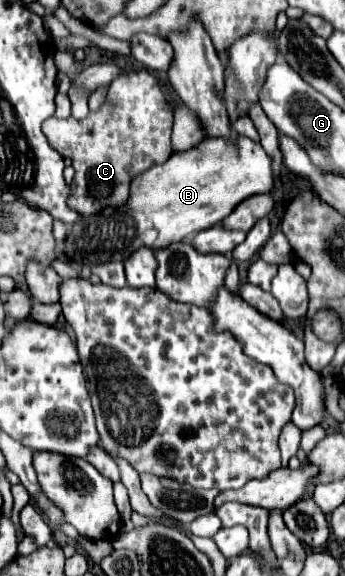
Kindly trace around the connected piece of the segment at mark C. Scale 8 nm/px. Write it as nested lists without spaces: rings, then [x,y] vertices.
[[[132,70],[132,72],[120,74],[112,82],[104,104],[82,120],[76,120],[74,116],[64,118],[64,120],[54,118],[54,116],[48,118],[42,124],[42,132],[46,134],[46,138],[50,140],[50,146],[56,152],[60,152],[62,156],[72,160],[72,166],[76,170],[74,182],[70,184],[72,196],[70,196],[68,204],[84,216],[98,214],[106,206],[120,208],[122,204],[126,204],[126,198],[130,196],[130,180],[134,176],[146,172],[150,166],[162,164],[162,162],[166,162],[166,158],[170,158],[170,154],[172,154],[172,118],[174,118],[174,108],[164,98],[164,92],[162,92],[156,76],[152,76],[148,70]]]

